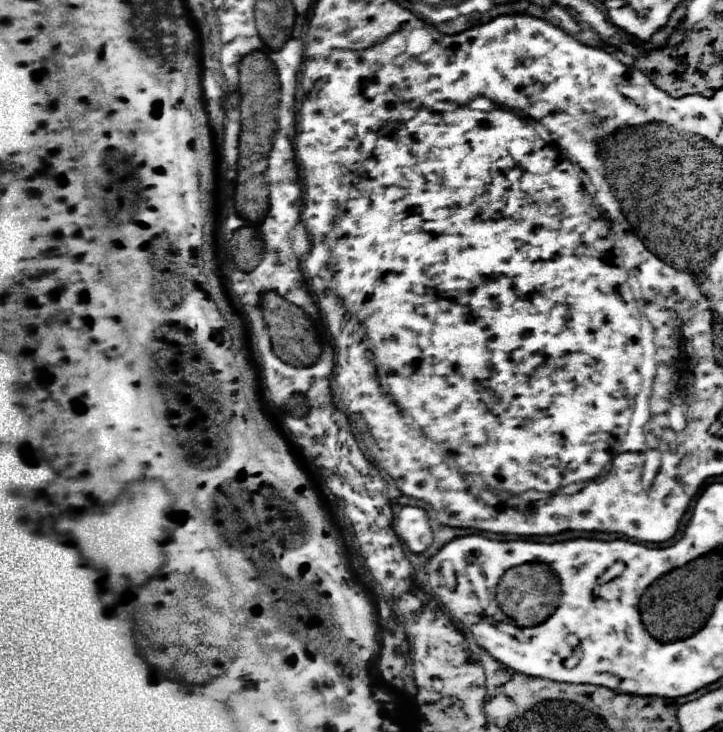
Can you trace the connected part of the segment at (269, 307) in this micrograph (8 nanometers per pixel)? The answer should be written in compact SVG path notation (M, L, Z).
M266 292L262 296L262 312L264 312L264 322L270 330L270 338L272 338L272 346L274 346L274 352L280 360L284 360L286 364L292 364L292 366L310 366L316 362L316 350L314 350L314 340L316 340L316 332L314 332L314 326L310 322L310 318L304 314L304 310L300 310L298 306L290 304L286 298L278 296L276 292Z

